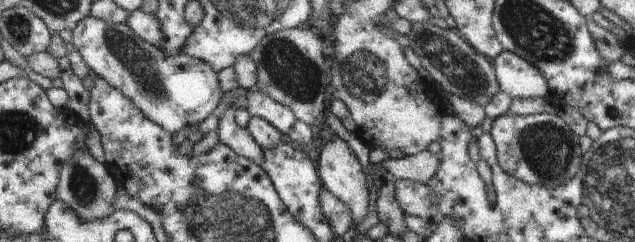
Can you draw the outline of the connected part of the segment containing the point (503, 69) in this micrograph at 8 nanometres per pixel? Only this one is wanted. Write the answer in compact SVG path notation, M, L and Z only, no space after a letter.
M501 51L492 63L499 88L510 98L546 98L549 90L543 75L526 60Z

